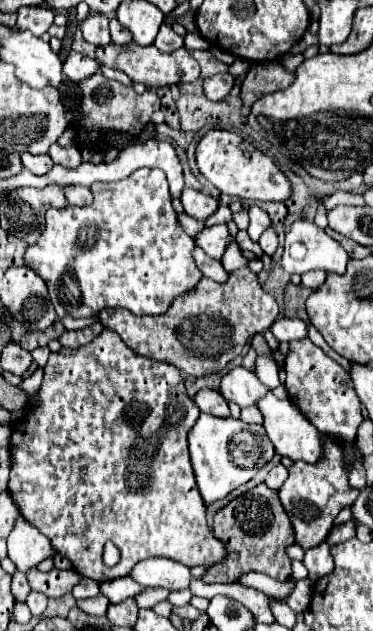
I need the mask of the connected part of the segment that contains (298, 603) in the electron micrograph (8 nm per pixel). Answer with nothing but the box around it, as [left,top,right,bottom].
[287,578,313,612]

